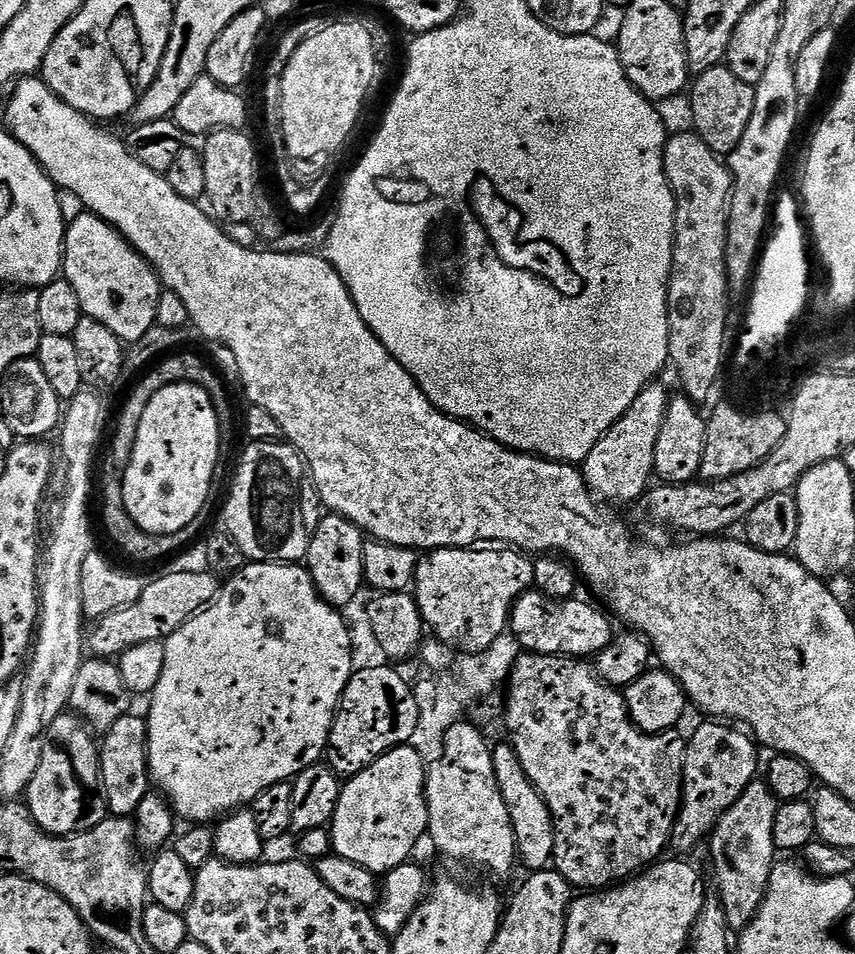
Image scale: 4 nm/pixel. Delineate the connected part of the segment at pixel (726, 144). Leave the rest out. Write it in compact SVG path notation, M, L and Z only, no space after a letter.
M717 66L699 73L691 85L691 92L696 135L701 136L706 146L717 154L735 152L738 142L742 142L742 134L746 134L746 126L750 126L750 114L754 114L755 87L742 82L742 78L737 78L726 66Z

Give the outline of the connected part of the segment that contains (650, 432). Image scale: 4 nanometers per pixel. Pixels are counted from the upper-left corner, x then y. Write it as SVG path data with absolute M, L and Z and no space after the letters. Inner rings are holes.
M653 382L646 385L642 394L634 398L630 410L622 414L614 426L590 450L584 459L582 471L589 488L597 497L617 496L620 500L636 500L649 491L648 479L653 479L656 467L654 466L654 449L658 447L658 434L662 430L662 422L666 418L670 392Z

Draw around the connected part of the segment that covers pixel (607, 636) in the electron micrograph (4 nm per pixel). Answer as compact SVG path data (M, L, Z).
M529 590L512 606L510 632L520 641L521 649L532 654L569 658L599 657L612 645L612 624L594 605L580 599L551 600L540 592Z

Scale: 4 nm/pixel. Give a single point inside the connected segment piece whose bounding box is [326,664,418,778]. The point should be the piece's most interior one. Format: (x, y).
(386, 709)

